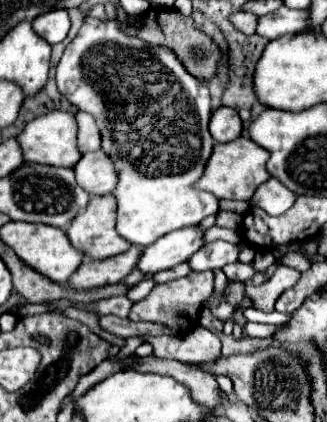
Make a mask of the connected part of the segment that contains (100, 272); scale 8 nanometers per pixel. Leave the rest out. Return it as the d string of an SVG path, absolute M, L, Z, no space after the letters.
M132 245L128 251L108 257L84 261L80 269L70 277L68 285L76 285L76 289L98 289L100 285L120 283L136 265L142 255L140 245Z

